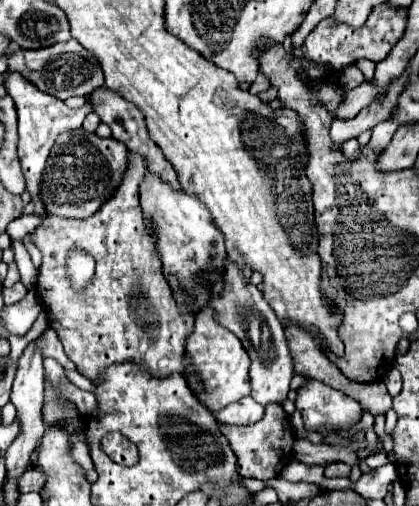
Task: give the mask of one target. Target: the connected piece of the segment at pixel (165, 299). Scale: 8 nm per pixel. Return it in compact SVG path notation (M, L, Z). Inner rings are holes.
M128 154L128 170L124 170L124 182L120 190L100 206L100 210L86 220L66 220L54 216L54 220L46 220L30 240L40 248L44 260L40 266L36 292L42 300L42 306L48 314L50 328L58 334L66 356L76 364L78 372L86 378L98 378L104 368L120 362L144 364L156 378L166 378L174 372L184 374L186 382L192 384L192 376L184 370L184 342L194 328L194 314L182 314L172 296L172 288L162 274L162 258L156 248L154 228L148 226L140 210L140 178L144 178L144 160L140 154ZM72 250L80 250L90 254L96 260L94 278L88 282L88 288L76 292L66 272L66 258Z

